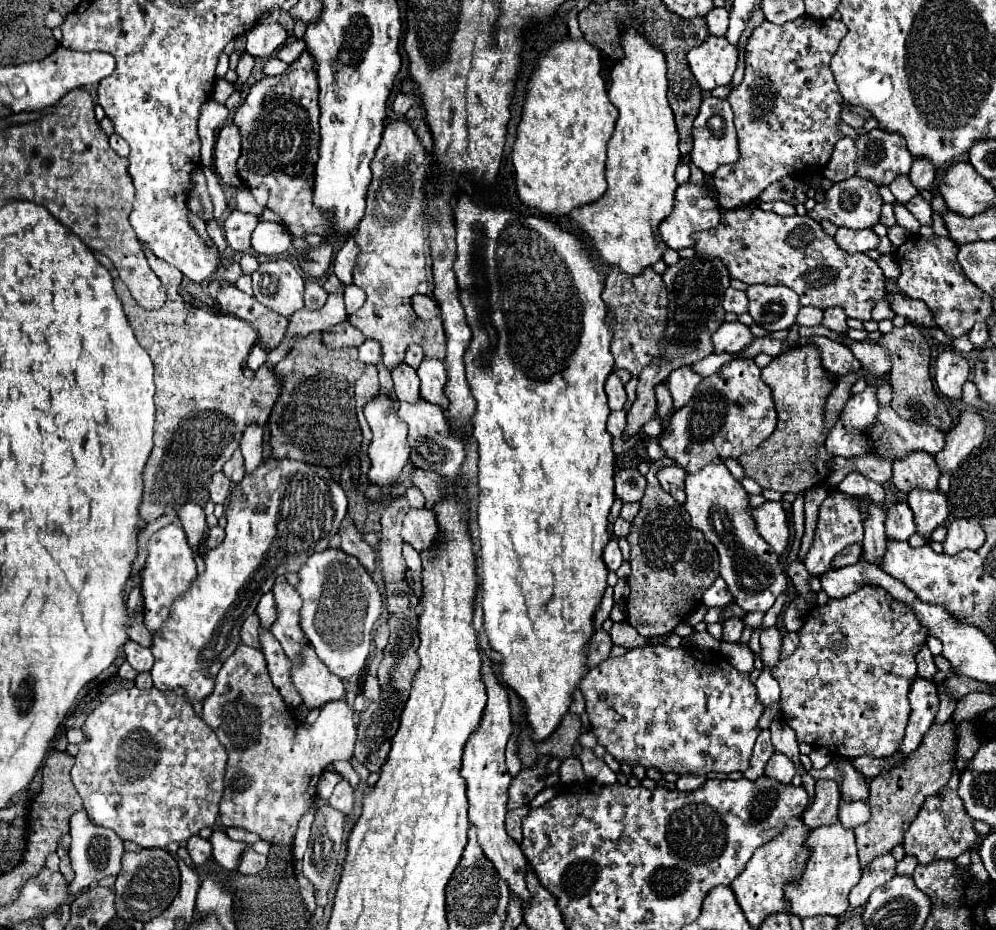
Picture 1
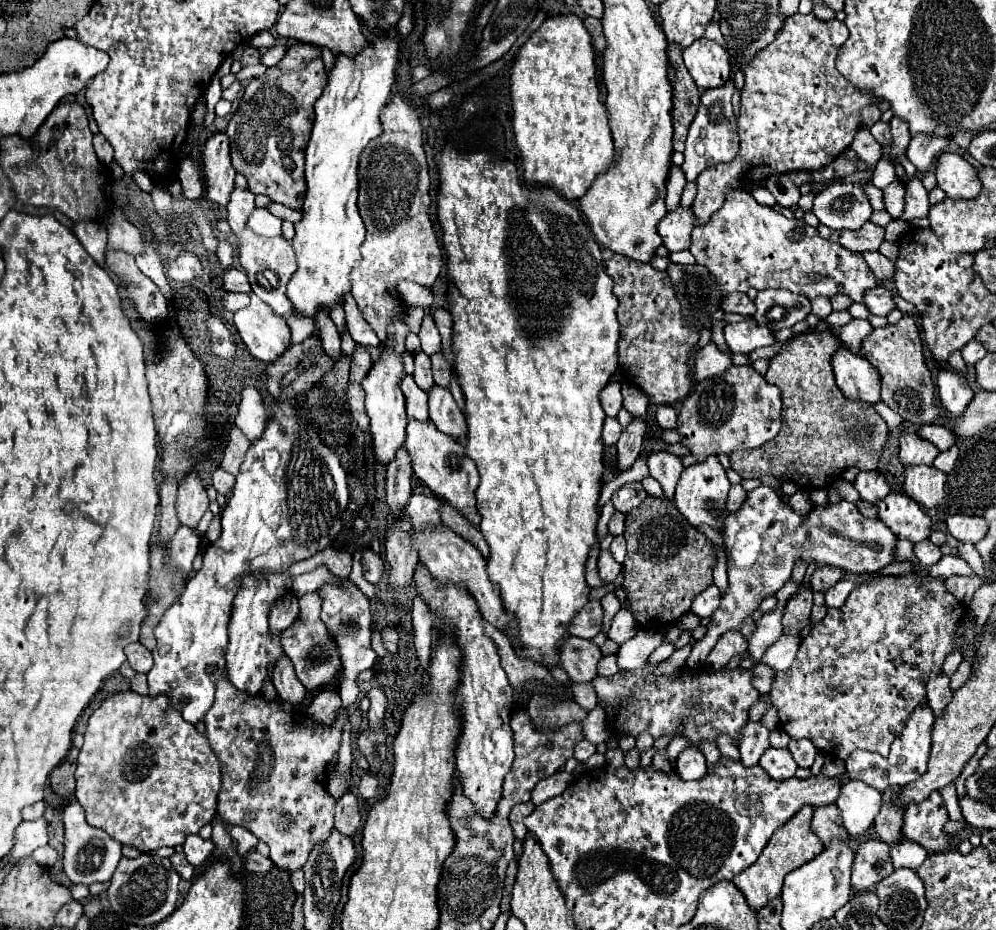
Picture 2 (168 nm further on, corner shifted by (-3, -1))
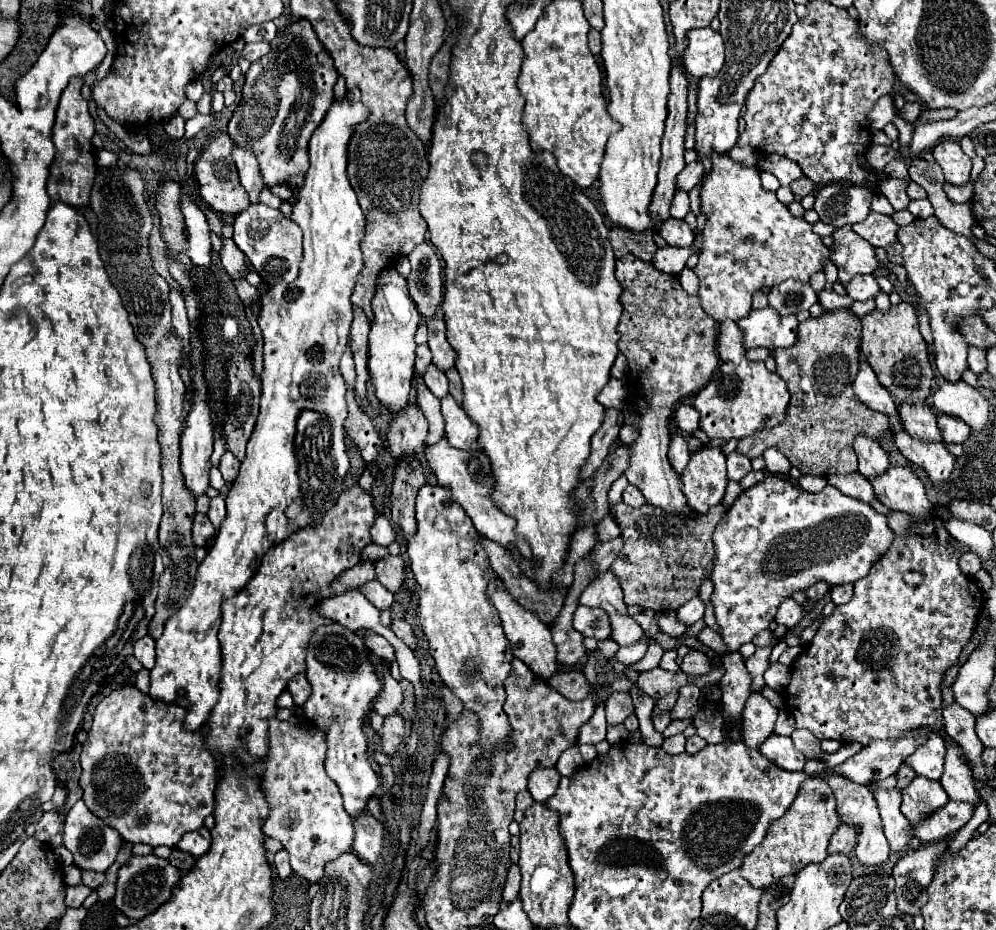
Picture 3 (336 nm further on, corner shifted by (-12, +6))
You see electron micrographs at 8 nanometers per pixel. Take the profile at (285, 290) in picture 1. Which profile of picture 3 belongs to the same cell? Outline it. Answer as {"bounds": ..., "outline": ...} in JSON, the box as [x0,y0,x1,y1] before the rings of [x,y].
{"bounds":[232,204,302,284],"outline":[[[252,204],[246,212],[236,216],[232,240],[266,284],[290,284],[296,280],[302,260],[302,232],[280,210],[268,208],[266,204]]]}

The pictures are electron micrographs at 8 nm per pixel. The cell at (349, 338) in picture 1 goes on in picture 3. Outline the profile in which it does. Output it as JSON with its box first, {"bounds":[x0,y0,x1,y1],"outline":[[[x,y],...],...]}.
{"bounds":[415,344,432,376],"outline":[[[427,344],[418,345],[416,347],[415,371],[421,376],[425,373],[426,368],[432,364],[432,352]]]}

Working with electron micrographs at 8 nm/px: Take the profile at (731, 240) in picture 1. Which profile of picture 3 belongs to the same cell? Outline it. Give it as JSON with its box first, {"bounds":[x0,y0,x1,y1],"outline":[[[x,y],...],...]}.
{"bounds":[694,154,830,322],"outline":[[[710,154],[712,170],[704,174],[700,182],[700,208],[706,214],[704,246],[694,266],[700,278],[700,300],[704,310],[718,322],[730,318],[740,320],[752,310],[752,294],[764,286],[772,288],[788,278],[808,282],[810,274],[822,270],[822,260],[830,256],[830,248],[822,244],[822,238],[812,232],[812,224],[804,218],[790,214],[788,206],[782,204],[774,192],[768,192],[760,184],[760,172],[746,164],[734,162],[728,154]]]}

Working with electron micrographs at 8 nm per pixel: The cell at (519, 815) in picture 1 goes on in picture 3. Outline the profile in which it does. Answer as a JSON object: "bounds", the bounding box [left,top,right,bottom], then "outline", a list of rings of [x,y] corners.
{"bounds":[514,790,534,822],"outline":[[[524,790],[524,792],[518,792],[518,794],[516,794],[516,812],[514,812],[514,820],[516,820],[516,822],[520,822],[520,820],[522,820],[524,810],[526,810],[530,804],[534,804],[534,800],[532,800],[532,796],[530,796],[530,792],[528,792],[528,790]]]}

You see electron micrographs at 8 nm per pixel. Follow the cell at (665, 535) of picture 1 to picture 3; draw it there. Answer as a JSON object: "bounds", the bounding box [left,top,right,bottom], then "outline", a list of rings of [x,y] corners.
{"bounds":[610,502,726,612],"outline":[[[624,502],[610,506],[610,516],[614,516],[616,524],[620,526],[620,538],[624,540],[618,558],[610,566],[610,572],[614,572],[614,576],[620,580],[624,602],[660,612],[676,610],[698,596],[702,578],[712,574],[712,532],[722,514],[726,514],[722,504],[692,520],[658,512],[658,508],[648,508],[648,504],[642,508],[630,508]]]}

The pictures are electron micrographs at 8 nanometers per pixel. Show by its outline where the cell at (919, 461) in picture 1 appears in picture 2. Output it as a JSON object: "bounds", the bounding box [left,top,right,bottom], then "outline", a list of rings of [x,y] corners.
{"bounds":[899,431,939,467],"outline":[[[903,431],[899,441],[901,441],[899,459],[905,467],[907,465],[927,465],[927,467],[931,467],[935,457],[939,455],[939,451],[937,451],[937,447],[933,447],[933,443],[925,443],[915,433]]]}

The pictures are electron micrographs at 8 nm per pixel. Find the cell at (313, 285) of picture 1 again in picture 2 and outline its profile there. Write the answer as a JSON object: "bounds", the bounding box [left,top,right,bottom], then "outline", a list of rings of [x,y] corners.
{"bounds":[315,307,343,361],"outline":[[[325,307],[317,309],[317,319],[315,321],[317,321],[317,329],[319,329],[319,335],[327,355],[338,361],[343,355],[340,347],[341,336]]]}

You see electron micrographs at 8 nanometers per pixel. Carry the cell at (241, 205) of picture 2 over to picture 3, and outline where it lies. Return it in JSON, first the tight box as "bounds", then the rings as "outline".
{"bounds":[232,144,262,202],"outline":[[[234,144],[234,150],[232,150],[232,158],[236,162],[236,168],[238,168],[238,176],[240,176],[240,182],[244,186],[244,190],[248,192],[250,196],[250,202],[258,202],[258,194],[262,190],[262,176],[260,176],[260,166],[258,166],[258,160],[254,156],[254,152],[246,150],[246,148],[240,148]]]}

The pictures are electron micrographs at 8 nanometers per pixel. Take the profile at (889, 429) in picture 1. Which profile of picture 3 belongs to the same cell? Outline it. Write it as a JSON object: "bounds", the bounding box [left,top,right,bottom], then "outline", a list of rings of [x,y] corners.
{"bounds":[938,414,970,444],"outline":[[[938,414],[938,428],[940,428],[942,440],[946,444],[962,444],[970,436],[970,426],[966,422],[958,420],[956,416]]]}

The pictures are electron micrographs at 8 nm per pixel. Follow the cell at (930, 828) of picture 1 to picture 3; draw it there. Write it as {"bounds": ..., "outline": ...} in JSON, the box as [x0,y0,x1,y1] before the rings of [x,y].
{"bounds":[900,776,948,824],"outline":[[[916,776],[904,790],[902,790],[902,804],[900,812],[916,824],[922,816],[928,816],[936,808],[948,802],[948,796],[940,782],[932,782],[924,776]]]}

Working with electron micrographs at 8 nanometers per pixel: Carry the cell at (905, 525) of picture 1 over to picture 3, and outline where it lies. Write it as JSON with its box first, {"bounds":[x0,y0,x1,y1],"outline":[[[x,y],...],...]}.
{"bounds":[868,466,932,520],"outline":[[[890,466],[884,474],[868,480],[874,488],[874,496],[888,508],[908,512],[916,520],[924,520],[932,512],[932,504],[926,498],[920,478],[902,466]]]}

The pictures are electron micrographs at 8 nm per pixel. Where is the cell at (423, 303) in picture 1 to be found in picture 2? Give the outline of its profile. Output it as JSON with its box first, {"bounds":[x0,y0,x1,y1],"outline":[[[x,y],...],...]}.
{"bounds":[419,313,441,355],"outline":[[[427,313],[423,317],[423,325],[421,325],[421,331],[419,331],[419,339],[421,339],[421,349],[427,355],[433,355],[433,353],[441,351],[441,337],[439,337],[439,331],[437,331],[437,325],[435,325],[431,313]]]}

